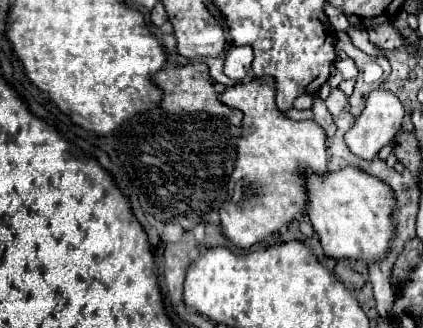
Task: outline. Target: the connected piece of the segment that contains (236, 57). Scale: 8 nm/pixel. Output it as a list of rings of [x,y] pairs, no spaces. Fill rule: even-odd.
[[[232,46],[224,56],[224,74],[242,82],[250,74],[252,58],[254,54],[250,46]]]

